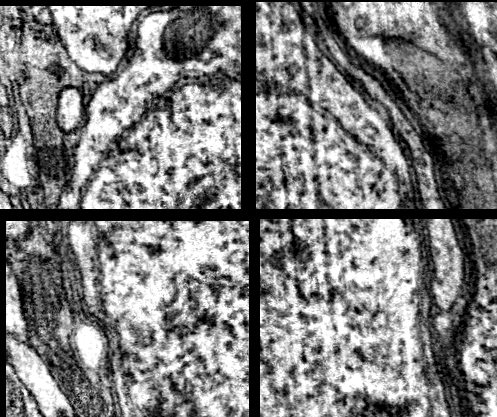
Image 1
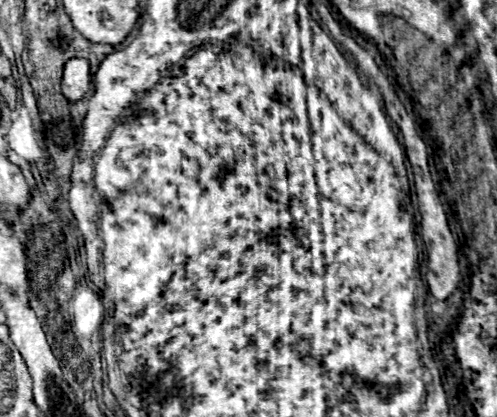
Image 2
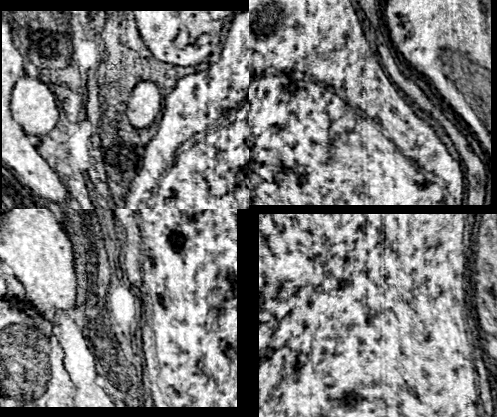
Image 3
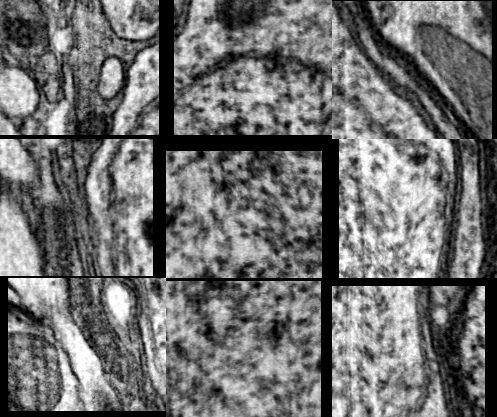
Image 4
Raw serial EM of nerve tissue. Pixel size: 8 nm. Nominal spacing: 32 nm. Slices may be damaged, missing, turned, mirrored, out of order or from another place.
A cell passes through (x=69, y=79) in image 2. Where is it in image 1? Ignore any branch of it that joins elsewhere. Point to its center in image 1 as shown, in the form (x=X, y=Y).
(x=70, y=112)

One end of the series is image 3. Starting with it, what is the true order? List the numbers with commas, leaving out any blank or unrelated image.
3, 4, 1, 2

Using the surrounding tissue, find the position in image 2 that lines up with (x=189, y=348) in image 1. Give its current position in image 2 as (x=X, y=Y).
(x=178, y=322)

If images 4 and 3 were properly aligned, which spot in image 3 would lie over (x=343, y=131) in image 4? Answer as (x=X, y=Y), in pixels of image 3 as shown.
(x=366, y=150)

